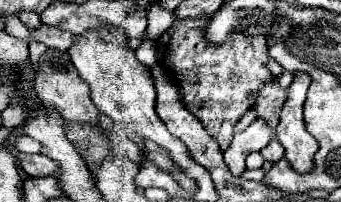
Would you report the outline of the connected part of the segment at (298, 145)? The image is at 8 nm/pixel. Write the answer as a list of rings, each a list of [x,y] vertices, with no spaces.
[[[303,71],[295,73],[293,83],[289,85],[287,91],[287,101],[283,105],[279,125],[275,129],[279,143],[285,147],[285,159],[299,173],[307,173],[307,169],[311,169],[313,155],[317,153],[319,147],[317,141],[307,133],[303,121],[303,101],[309,85],[311,77],[307,73]]]

